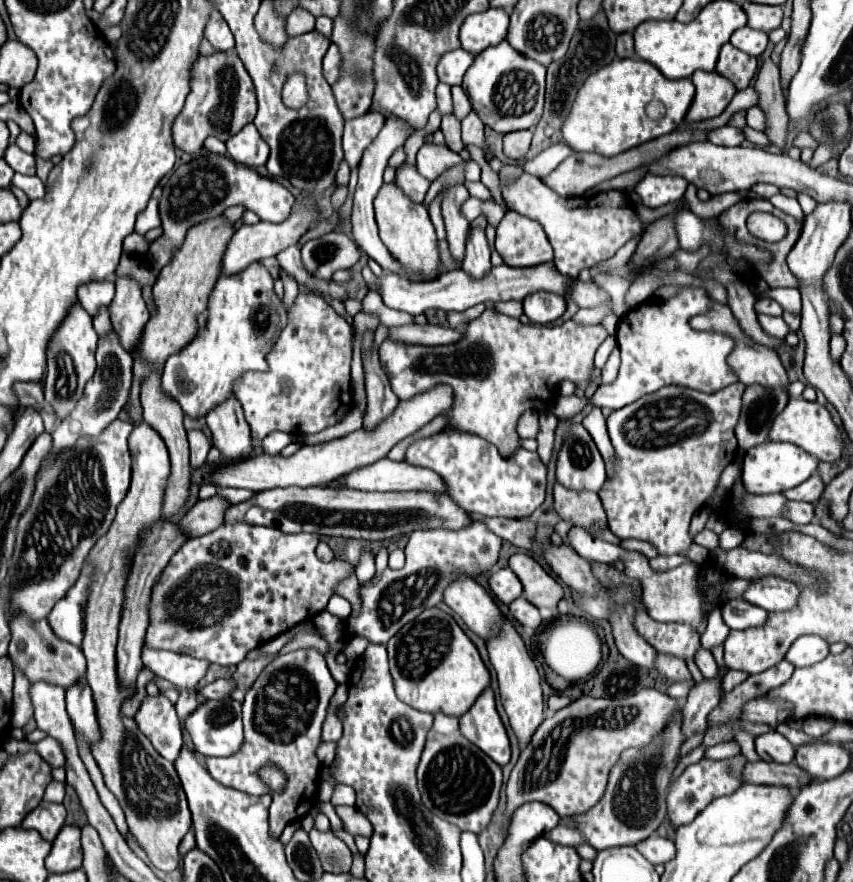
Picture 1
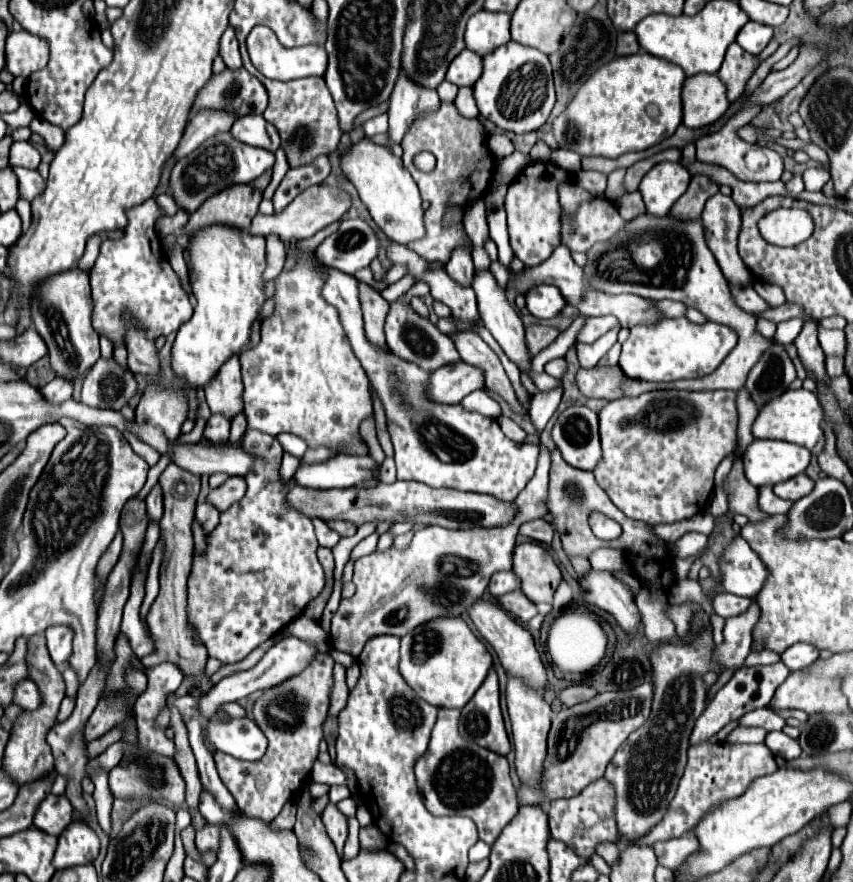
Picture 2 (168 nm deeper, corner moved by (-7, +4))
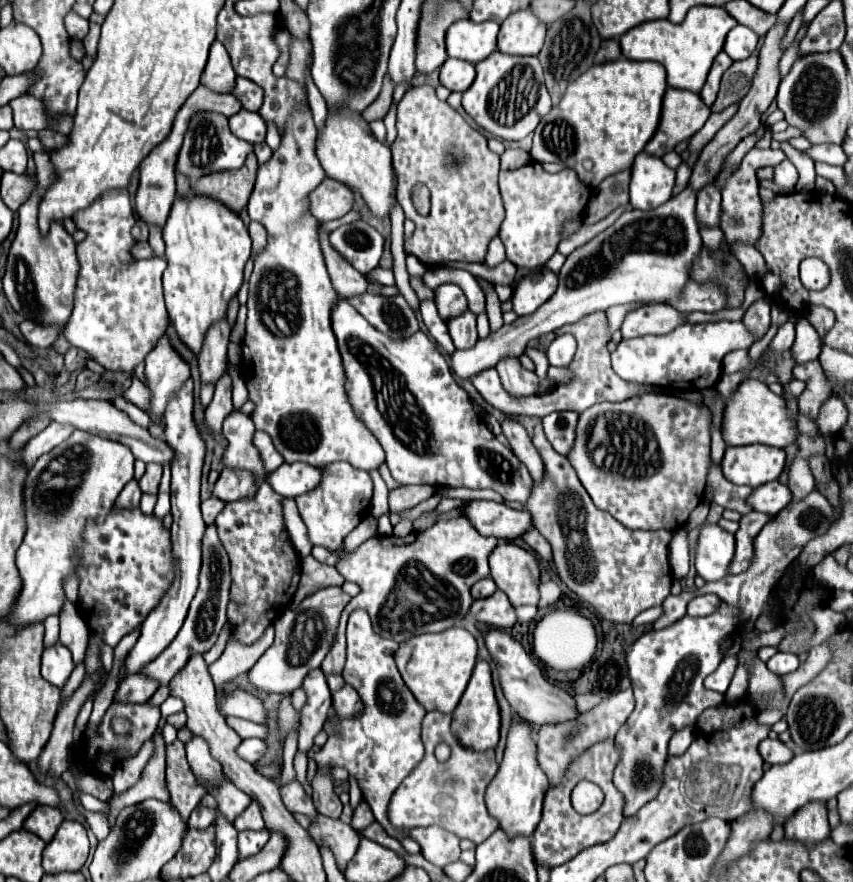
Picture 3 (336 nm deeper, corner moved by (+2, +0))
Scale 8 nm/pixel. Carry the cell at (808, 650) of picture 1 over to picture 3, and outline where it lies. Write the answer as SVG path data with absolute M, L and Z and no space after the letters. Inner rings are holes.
M778 652L778 654L774 654L774 656L766 662L766 666L768 666L774 674L780 674L780 676L786 676L786 674L794 672L794 670L798 668L798 664L800 664L798 656L788 654L788 652Z

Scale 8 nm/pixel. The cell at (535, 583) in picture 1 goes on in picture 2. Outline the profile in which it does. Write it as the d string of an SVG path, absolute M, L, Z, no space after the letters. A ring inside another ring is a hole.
M523 542L515 546L513 572L521 580L523 594L533 604L553 602L553 594L561 582L561 570L543 546L535 542Z

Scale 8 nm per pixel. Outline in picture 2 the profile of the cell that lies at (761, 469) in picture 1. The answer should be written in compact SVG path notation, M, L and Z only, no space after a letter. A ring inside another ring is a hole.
M753 440L743 452L743 470L753 486L775 486L809 466L811 452L783 440Z

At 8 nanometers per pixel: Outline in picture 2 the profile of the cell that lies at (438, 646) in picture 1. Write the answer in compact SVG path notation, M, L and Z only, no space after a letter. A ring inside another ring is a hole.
M435 618L427 624L417 626L405 638L401 638L401 666L399 666L401 676L415 690L417 696L421 696L423 700L437 708L463 708L473 698L477 688L483 684L487 672L491 670L491 664L493 660L489 650L471 632L463 618Z

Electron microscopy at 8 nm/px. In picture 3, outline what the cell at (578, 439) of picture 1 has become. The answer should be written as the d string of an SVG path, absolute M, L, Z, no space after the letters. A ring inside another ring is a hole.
M552 412L542 418L544 434L558 454L570 454L576 440L576 424L578 412Z

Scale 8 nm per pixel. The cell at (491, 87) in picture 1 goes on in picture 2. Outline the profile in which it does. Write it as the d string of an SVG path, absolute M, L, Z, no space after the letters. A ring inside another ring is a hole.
M513 40L507 42L483 58L483 74L475 82L473 94L479 114L491 120L495 126L515 134L539 130L549 120L555 104L553 76L547 54L529 46L521 46Z

